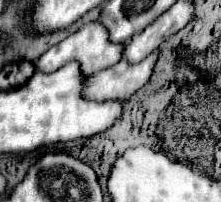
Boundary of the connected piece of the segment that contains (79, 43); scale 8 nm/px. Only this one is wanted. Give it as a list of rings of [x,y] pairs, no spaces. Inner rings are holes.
[[[88,23],[82,29],[78,29],[76,33],[68,35],[62,43],[50,47],[38,61],[38,69],[44,73],[52,73],[56,69],[60,69],[62,65],[66,65],[68,61],[80,61],[82,65],[82,73],[84,75],[94,75],[98,71],[104,71],[108,67],[112,67],[114,63],[118,63],[122,59],[122,51],[124,51],[124,43],[110,43],[108,35],[106,35],[106,27],[102,27],[102,23]]]

